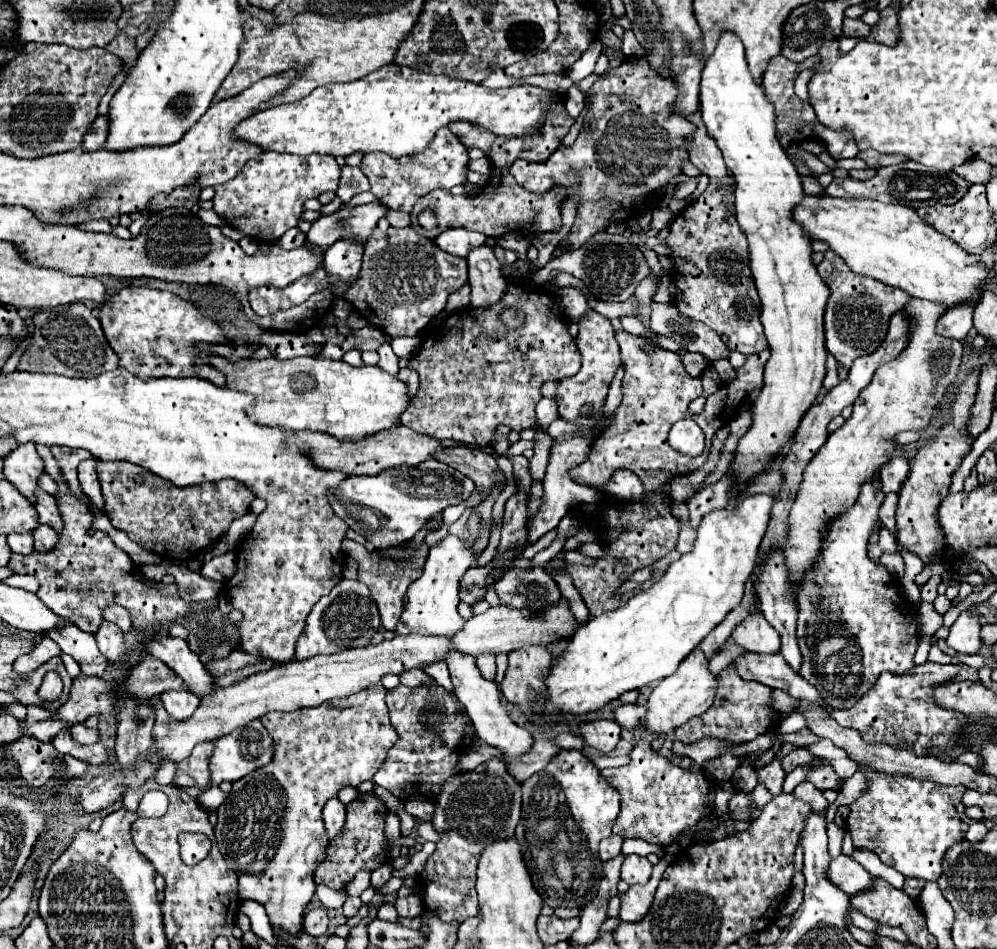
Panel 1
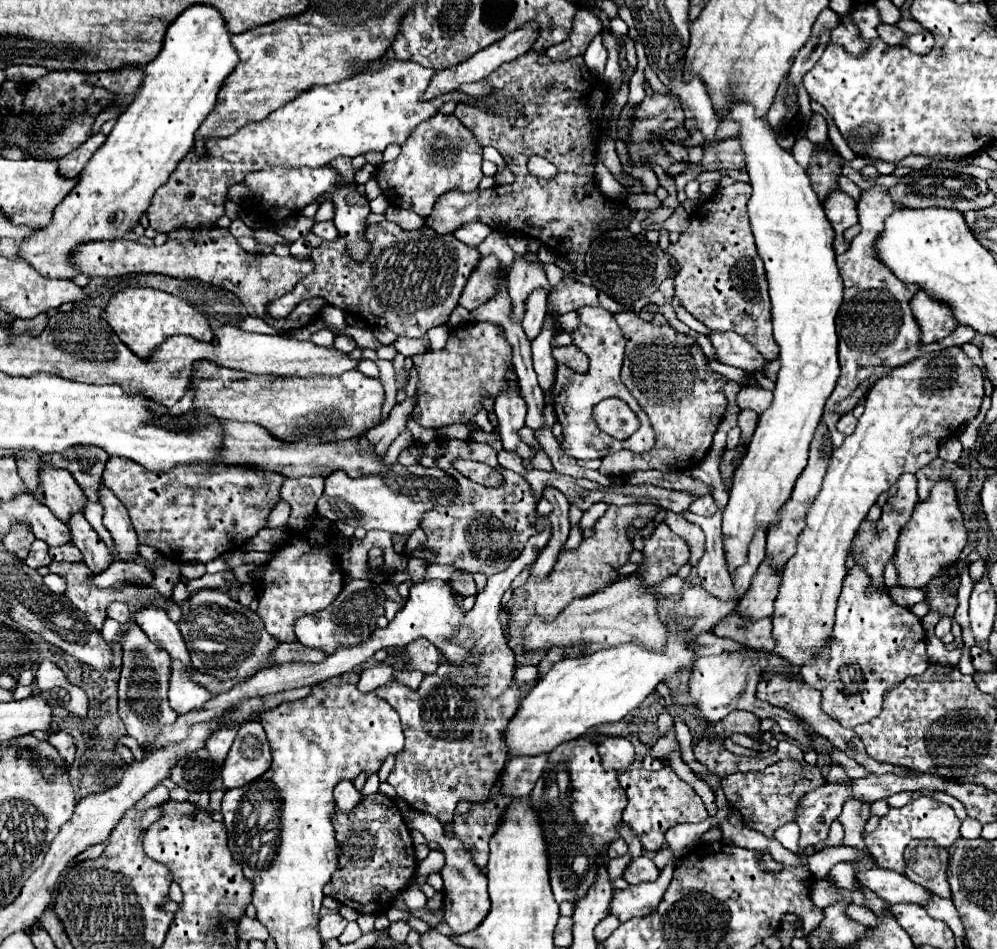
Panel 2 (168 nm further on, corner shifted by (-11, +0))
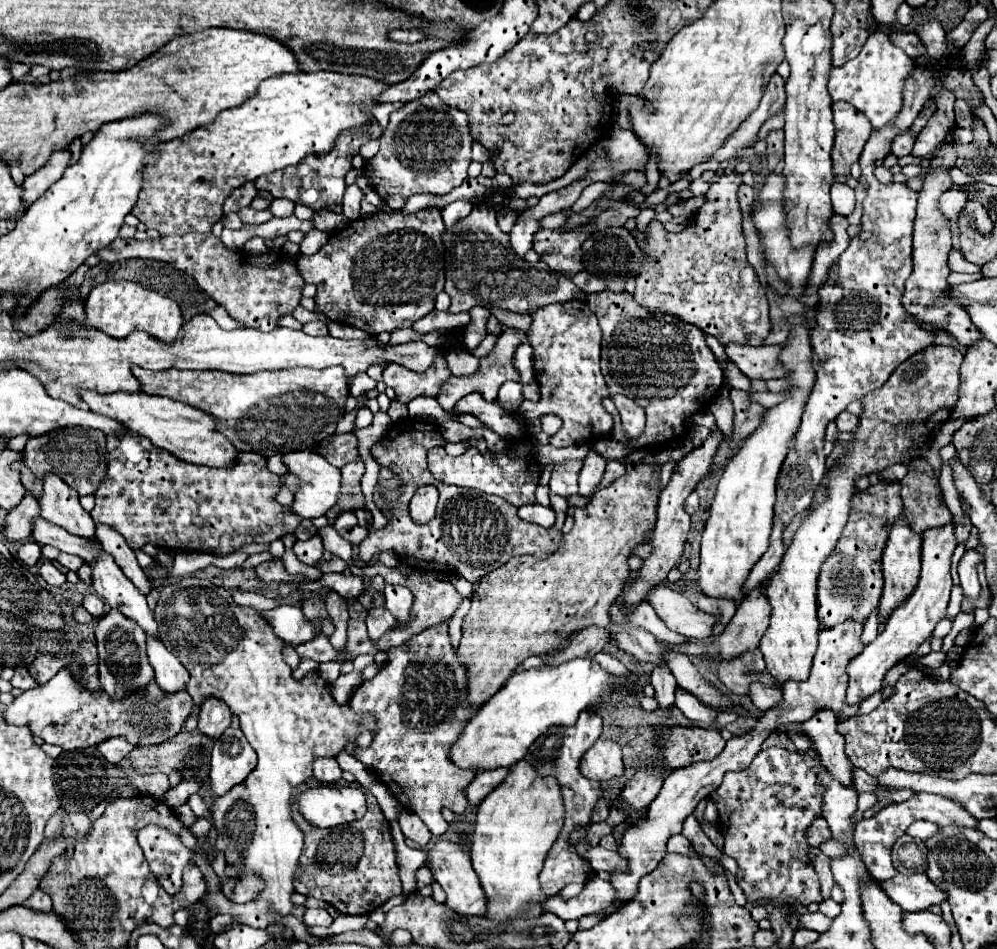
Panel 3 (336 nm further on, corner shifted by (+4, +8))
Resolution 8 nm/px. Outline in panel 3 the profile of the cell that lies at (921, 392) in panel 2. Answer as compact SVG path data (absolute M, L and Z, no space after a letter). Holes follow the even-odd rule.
M929 345L901 363L881 389L875 389L863 397L865 413L861 415L859 427L853 433L855 441L847 443L849 453L841 465L827 471L829 493L825 501L803 519L793 543L785 551L779 571L765 589L773 611L771 625L765 631L759 649L763 651L767 671L777 677L779 685L783 685L783 681L805 681L805 677L809 677L819 635L817 575L821 571L821 563L831 555L833 547L837 545L837 537L841 537L847 523L855 479L859 475L879 473L889 465L901 463L903 453L907 453L913 445L925 445L931 439L929 433L949 419L949 413L957 403L961 361L961 351L953 347Z

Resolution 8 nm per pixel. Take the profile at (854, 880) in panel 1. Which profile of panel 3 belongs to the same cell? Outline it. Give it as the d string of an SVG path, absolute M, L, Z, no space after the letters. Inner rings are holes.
M897 873L889 881L879 881L879 885L897 905L901 905L903 911L929 909L931 905L939 905L947 899L947 893L931 883L929 877L923 873Z

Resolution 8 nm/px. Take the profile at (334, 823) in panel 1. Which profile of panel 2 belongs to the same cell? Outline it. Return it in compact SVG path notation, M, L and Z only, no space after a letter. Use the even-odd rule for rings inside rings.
M340 781L340 783L336 785L336 789L334 789L336 807L338 807L338 811L342 811L342 813L352 811L352 809L358 805L360 797L362 797L362 795L354 789L352 781Z

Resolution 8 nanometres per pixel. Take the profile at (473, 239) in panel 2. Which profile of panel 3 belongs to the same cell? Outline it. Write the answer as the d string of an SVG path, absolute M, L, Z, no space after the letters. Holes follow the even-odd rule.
M465 199L453 201L451 205L447 205L447 207L441 211L441 213L443 213L443 221L445 221L445 225L447 225L447 227L451 227L451 225L453 225L453 223L457 223L459 219L467 217L467 215L471 213L471 209L473 209L471 201L465 201Z

